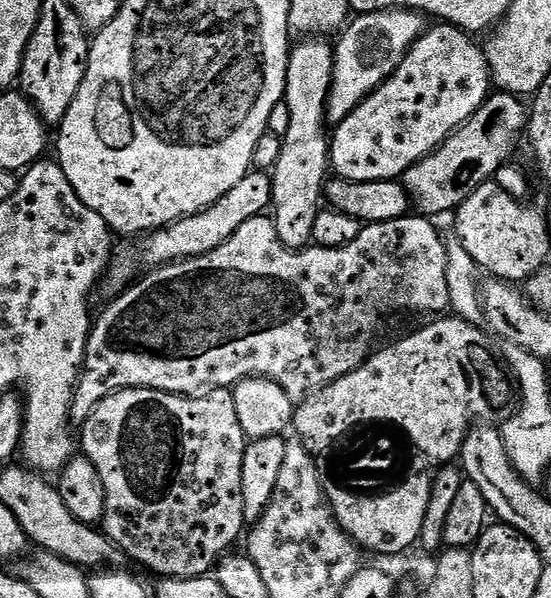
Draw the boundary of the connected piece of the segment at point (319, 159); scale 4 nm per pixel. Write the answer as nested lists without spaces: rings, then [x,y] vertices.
[[[310,37],[291,48],[286,69],[286,85],[282,102],[290,109],[290,129],[282,136],[276,168],[271,168],[272,206],[270,218],[282,237],[282,245],[300,251],[312,243],[314,217],[322,210],[326,180],[330,175],[330,135],[324,129],[328,93],[336,53],[324,37]]]

